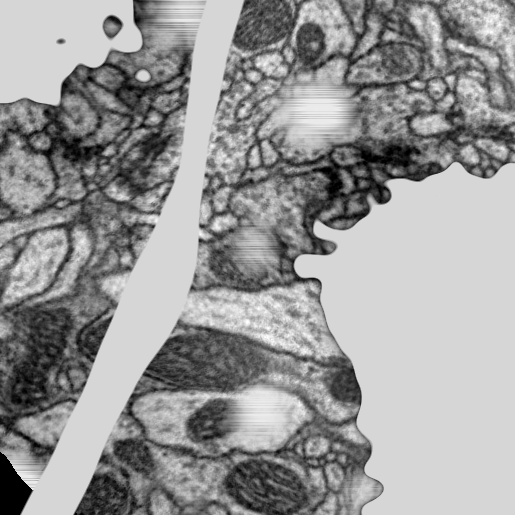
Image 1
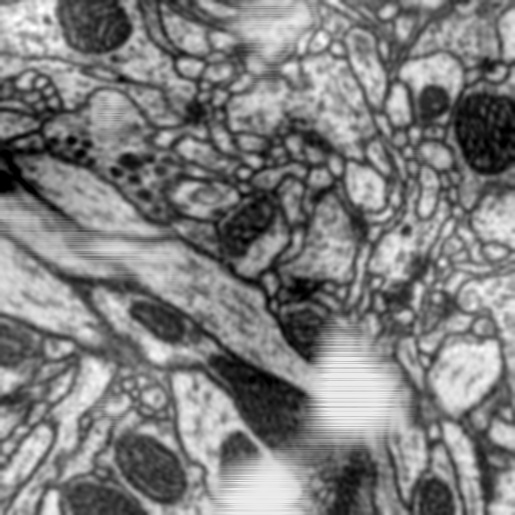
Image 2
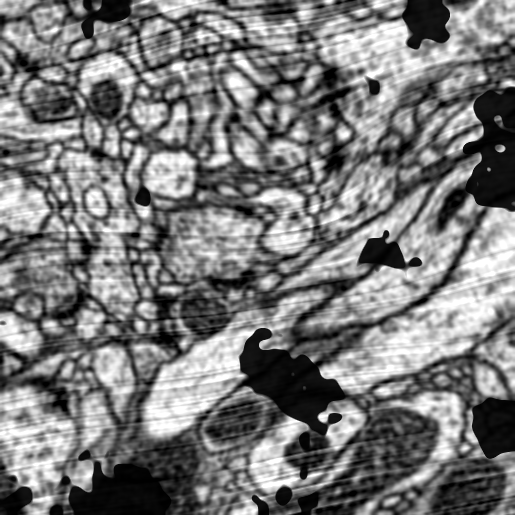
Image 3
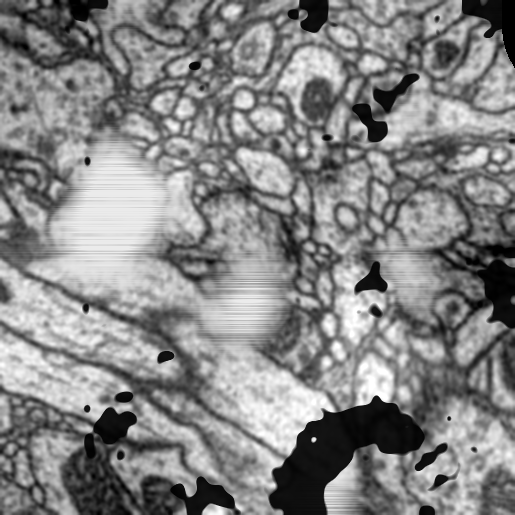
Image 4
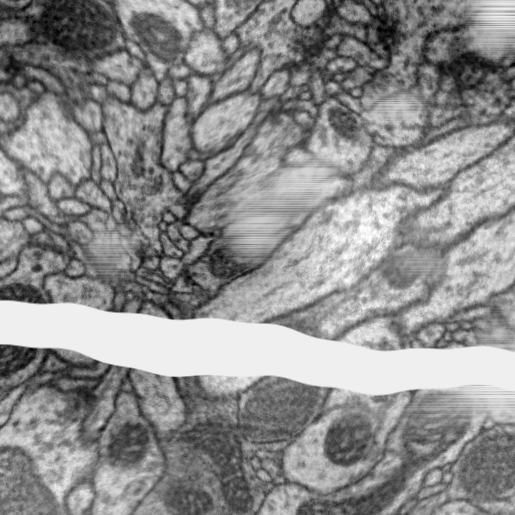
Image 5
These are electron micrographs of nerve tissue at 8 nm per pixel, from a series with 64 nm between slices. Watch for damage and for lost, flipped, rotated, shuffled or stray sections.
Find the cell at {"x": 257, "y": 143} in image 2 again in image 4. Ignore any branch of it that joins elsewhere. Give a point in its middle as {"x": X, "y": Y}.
{"x": 183, "y": 147}

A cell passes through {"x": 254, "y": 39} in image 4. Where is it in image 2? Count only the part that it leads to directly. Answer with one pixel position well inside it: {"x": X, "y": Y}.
{"x": 360, "y": 47}

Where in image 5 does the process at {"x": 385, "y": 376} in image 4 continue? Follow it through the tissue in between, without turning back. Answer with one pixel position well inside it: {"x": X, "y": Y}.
{"x": 154, "y": 381}

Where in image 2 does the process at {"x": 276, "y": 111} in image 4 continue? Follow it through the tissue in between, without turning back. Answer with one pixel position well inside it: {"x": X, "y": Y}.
{"x": 397, "y": 109}

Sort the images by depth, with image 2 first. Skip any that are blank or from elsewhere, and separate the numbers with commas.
2, 1, 5, 3, 4

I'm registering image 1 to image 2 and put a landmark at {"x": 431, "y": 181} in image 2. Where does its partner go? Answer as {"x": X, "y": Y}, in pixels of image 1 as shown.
{"x": 261, "y": 88}

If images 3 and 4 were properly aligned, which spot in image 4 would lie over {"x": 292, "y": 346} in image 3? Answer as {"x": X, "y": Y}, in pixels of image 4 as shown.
{"x": 175, "y": 381}

